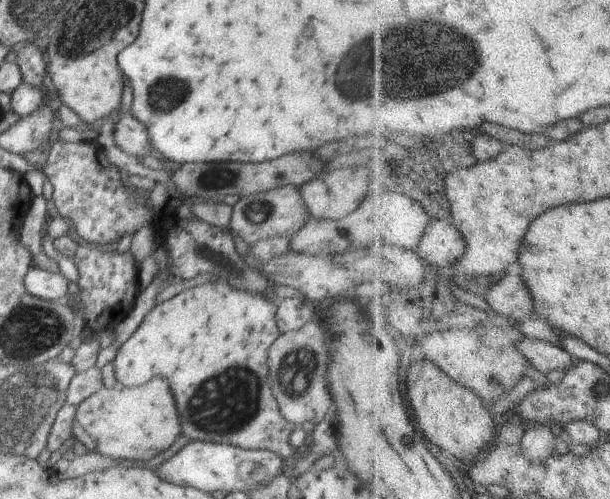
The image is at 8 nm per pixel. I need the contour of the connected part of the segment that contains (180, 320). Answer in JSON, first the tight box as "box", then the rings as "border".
{"box":[112,279,295,458],"border":[[[223,279],[216,282],[205,282],[205,284],[195,286],[195,288],[187,288],[187,290],[179,292],[171,300],[167,300],[167,302],[152,308],[145,316],[143,322],[141,322],[139,328],[135,330],[133,336],[119,348],[117,356],[112,362],[115,367],[117,384],[120,386],[141,386],[149,383],[151,378],[155,378],[155,376],[163,376],[165,380],[169,380],[171,392],[175,396],[175,404],[177,404],[177,412],[179,412],[179,422],[181,422],[180,434],[182,436],[187,436],[191,441],[231,444],[242,450],[266,449],[275,452],[281,458],[289,458],[293,454],[294,448],[288,444],[288,438],[295,426],[285,421],[285,418],[283,418],[279,411],[275,396],[271,394],[267,356],[271,344],[274,344],[281,334],[275,323],[278,300],[274,296],[264,297],[257,292],[252,294],[247,291],[237,290]]]}

